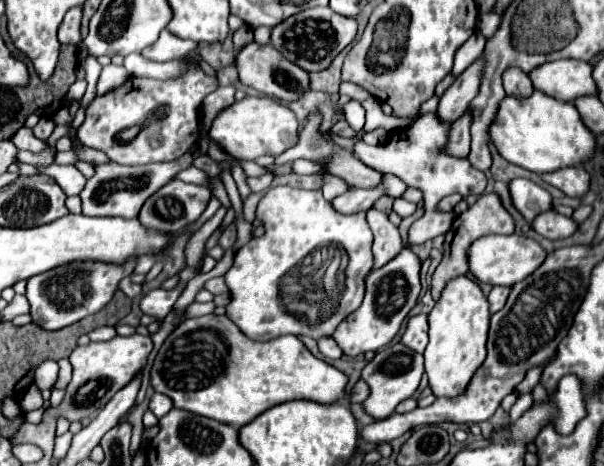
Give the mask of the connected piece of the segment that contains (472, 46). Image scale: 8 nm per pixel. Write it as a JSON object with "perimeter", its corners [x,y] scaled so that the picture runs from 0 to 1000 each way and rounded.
{"perimeter":[[[786,67],[780,79],[776,79],[776,88],[773,92],[767,92],[760,105],[757,105],[757,114],[753,114],[753,139],[750,139],[750,148],[747,148],[747,161],[750,165],[757,165],[760,157],[767,157],[783,131],[790,131],[790,122],[800,114],[800,105],[803,105],[803,79],[793,71],[793,67]]]}

